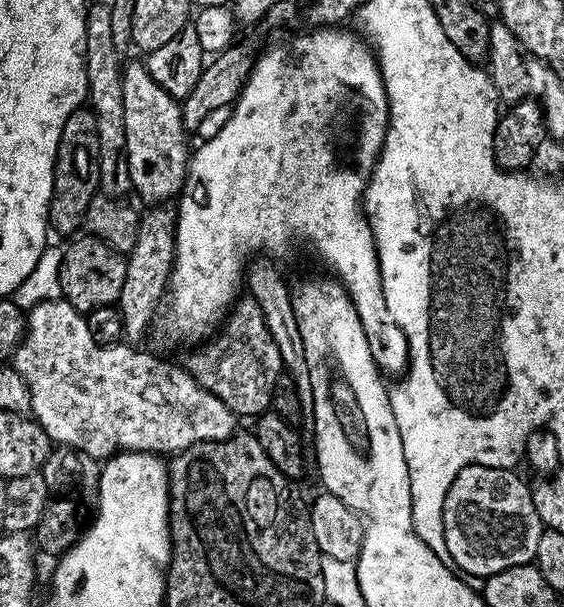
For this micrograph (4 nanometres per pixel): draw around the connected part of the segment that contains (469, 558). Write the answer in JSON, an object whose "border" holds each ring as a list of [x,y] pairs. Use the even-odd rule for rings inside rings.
{"border":[[[476,463],[457,473],[443,502],[443,532],[446,558],[464,576],[496,575],[534,560],[539,534],[545,528],[533,505],[532,488],[526,487],[515,474],[514,470],[505,467],[486,467]]]}

